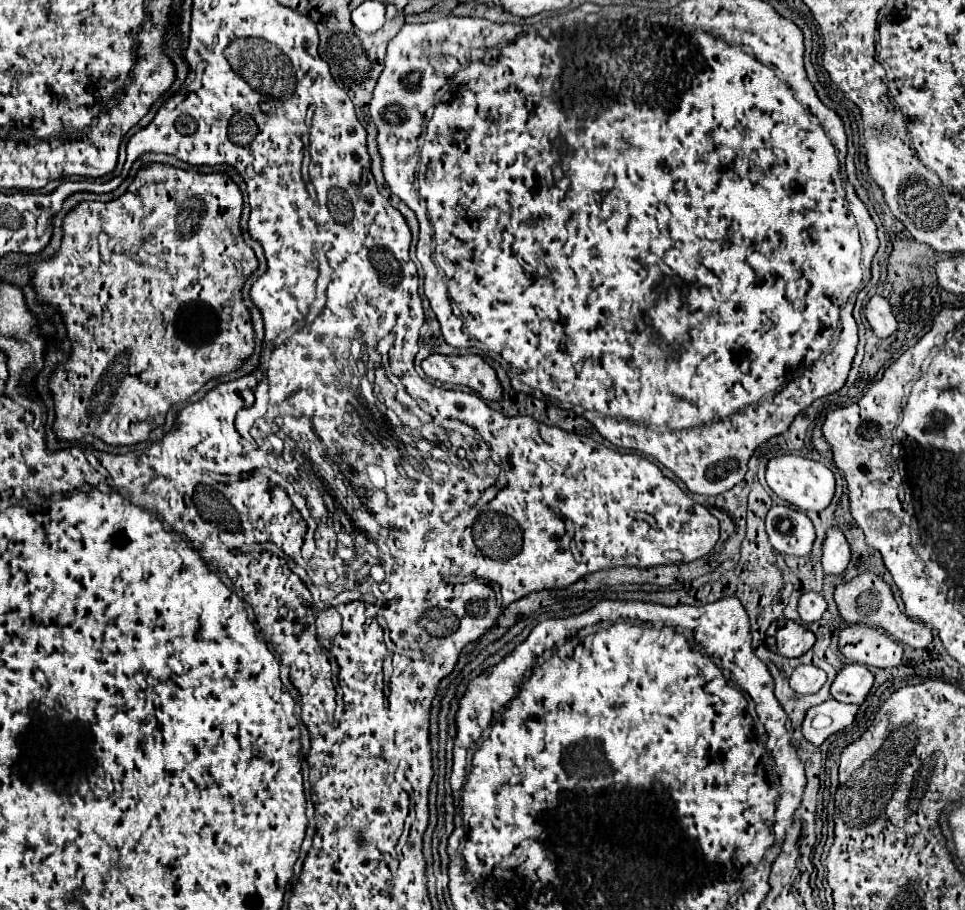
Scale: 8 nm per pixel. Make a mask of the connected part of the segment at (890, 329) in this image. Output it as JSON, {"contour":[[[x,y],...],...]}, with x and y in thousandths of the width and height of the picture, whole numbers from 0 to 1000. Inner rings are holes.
{"contour":[[[905,324],[896,337],[898,353],[909,370],[921,370],[930,362],[930,353],[925,348],[923,335],[915,324]]]}

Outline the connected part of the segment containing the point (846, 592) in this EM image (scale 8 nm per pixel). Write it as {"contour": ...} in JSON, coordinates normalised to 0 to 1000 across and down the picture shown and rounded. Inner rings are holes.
{"contour":[[[890,630],[882,638],[867,643],[865,645],[865,663],[867,663],[867,669],[869,669],[872,678],[880,687],[896,685],[896,687],[903,687],[903,689],[913,689],[915,693],[919,693],[921,700],[925,700],[927,704],[932,704],[936,709],[956,713],[967,702],[965,691],[961,687],[956,687],[952,682],[946,682],[938,674],[932,671],[930,660],[925,658],[923,645],[913,634],[909,634],[907,630]]]}

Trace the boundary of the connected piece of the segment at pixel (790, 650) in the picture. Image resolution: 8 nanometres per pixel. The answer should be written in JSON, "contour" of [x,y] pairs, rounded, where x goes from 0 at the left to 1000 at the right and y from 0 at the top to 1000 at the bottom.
{"contour":[[[811,676],[805,678],[797,687],[795,698],[805,702],[805,707],[801,711],[801,718],[811,720],[811,722],[830,722],[845,707],[845,698],[838,691],[834,691],[832,687],[820,682]]]}

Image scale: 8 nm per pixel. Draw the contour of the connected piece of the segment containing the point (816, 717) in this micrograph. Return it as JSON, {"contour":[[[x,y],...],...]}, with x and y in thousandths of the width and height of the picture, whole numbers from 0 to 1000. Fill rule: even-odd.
{"contour":[[[857,768],[851,775],[840,777],[836,781],[832,792],[832,808],[836,814],[849,821],[859,808],[882,797],[886,786],[888,786],[888,775]]]}

